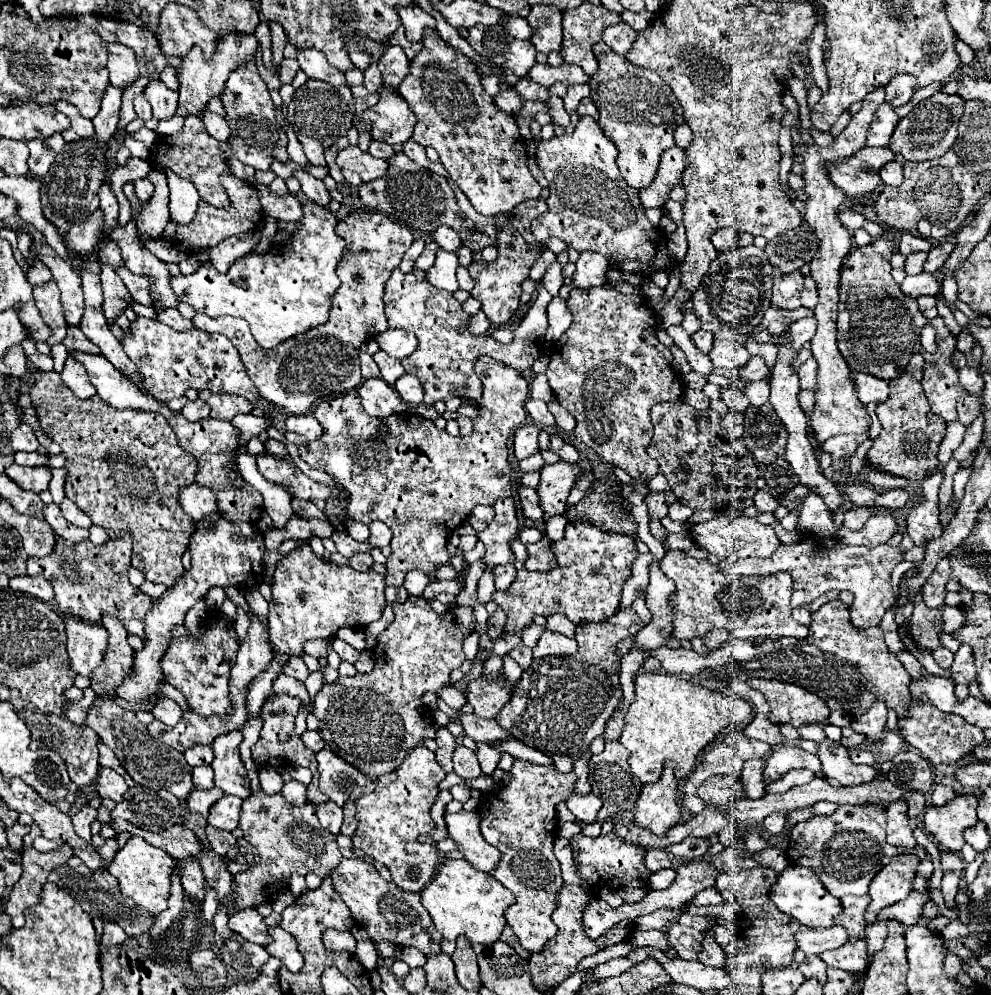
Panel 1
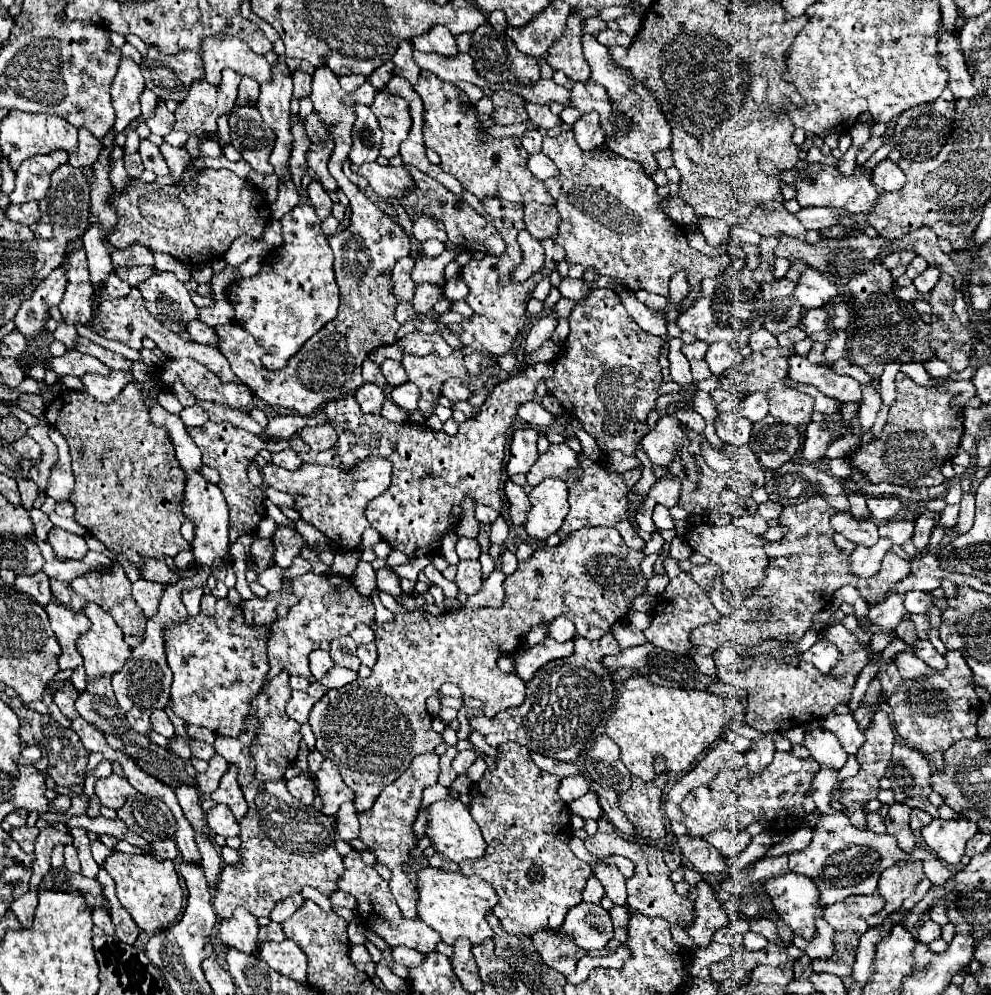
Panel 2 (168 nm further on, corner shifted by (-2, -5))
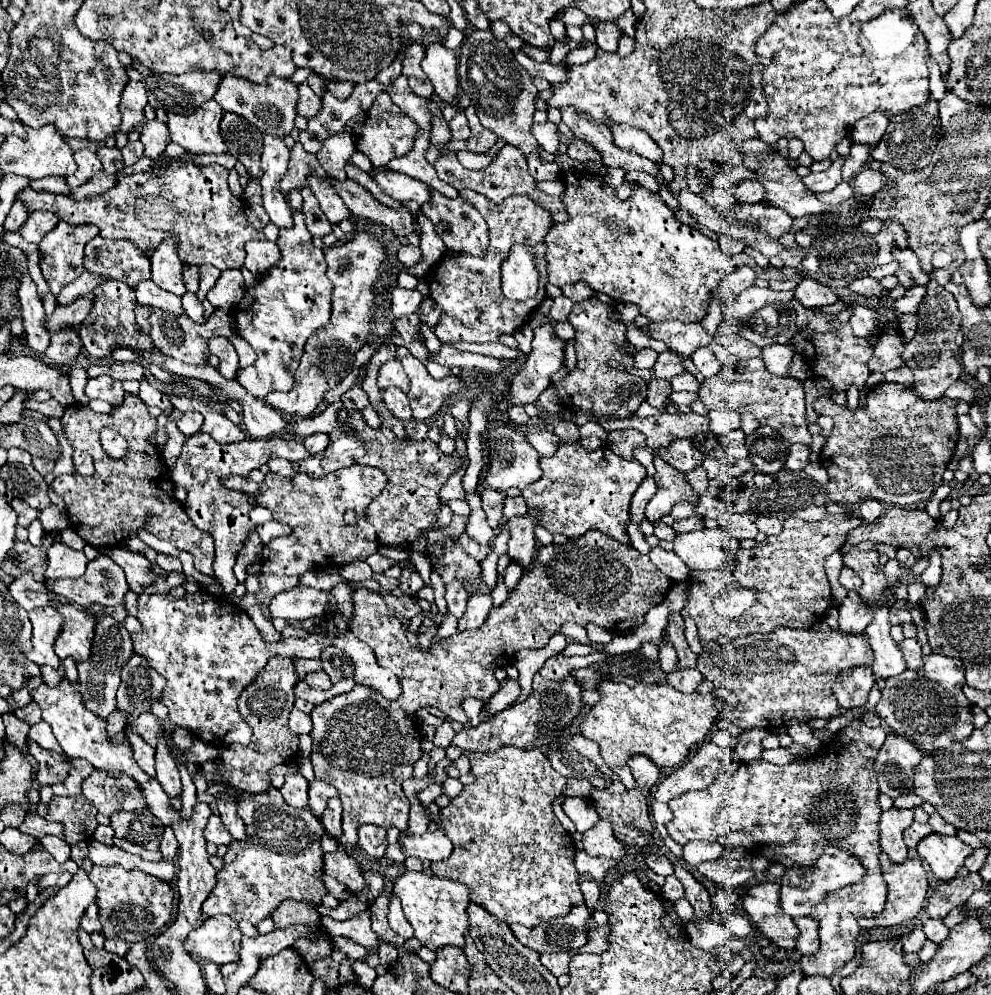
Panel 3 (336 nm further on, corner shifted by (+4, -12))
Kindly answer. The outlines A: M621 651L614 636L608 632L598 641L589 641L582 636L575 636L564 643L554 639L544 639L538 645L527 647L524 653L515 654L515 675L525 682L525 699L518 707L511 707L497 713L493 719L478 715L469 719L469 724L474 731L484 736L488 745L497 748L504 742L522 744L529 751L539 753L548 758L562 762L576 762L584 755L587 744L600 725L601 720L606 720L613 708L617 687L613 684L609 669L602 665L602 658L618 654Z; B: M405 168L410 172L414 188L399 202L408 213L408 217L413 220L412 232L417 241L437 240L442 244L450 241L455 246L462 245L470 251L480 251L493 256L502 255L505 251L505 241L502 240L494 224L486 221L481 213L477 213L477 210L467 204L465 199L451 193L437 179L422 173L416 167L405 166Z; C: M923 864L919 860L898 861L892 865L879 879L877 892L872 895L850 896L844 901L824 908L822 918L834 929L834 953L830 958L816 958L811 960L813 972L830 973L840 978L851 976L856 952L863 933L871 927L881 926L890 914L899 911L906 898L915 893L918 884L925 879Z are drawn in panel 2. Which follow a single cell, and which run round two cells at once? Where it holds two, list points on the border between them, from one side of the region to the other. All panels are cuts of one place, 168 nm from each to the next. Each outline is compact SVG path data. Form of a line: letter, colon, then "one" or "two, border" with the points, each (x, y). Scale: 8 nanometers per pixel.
A: two, border (574, 639), (574, 650), (569, 655), (553, 658), (546, 662), (525, 682)
B: two, border (413, 219), (419, 212), (435, 218), (443, 225), (447, 240)
C: two, border (876, 892), (882, 897), (884, 903), (881, 909), (865, 921), (869, 927)

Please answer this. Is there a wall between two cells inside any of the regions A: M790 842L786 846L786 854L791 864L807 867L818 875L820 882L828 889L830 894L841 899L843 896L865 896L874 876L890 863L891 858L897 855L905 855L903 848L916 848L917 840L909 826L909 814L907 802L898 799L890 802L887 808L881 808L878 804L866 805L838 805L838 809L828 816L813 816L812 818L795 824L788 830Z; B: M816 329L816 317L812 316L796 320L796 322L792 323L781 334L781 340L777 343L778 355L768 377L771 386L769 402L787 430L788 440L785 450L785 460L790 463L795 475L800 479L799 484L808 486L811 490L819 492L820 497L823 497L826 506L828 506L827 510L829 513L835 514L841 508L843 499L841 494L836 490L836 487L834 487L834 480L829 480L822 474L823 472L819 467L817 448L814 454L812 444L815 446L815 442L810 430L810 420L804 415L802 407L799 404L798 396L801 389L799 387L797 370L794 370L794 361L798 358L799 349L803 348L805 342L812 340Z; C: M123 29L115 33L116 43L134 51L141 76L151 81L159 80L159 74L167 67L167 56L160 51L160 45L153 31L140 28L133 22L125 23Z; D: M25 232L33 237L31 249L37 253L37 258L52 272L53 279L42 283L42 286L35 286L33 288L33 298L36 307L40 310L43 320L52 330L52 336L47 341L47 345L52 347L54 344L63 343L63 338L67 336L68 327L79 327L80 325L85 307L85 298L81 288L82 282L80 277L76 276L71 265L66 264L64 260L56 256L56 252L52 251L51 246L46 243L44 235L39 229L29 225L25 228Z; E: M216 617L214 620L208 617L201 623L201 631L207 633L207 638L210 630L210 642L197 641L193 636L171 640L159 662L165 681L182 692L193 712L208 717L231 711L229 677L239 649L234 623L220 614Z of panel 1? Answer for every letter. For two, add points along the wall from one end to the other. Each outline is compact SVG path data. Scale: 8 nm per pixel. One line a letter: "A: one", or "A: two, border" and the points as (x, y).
A: two, border (886, 808), (885, 839), (891, 845), (902, 848)
B: two, border (789, 328), (788, 341), (798, 350)
C: one
D: two, border (52, 279), (55, 281), (60, 293), (58, 299), (63, 318), (69, 326)
E: one

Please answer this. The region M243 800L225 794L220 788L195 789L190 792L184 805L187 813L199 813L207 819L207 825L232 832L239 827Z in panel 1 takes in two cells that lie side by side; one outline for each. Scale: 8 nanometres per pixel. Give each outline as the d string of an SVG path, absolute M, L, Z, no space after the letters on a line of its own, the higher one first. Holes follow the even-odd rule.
M213 787L212 789L195 789L190 792L184 805L187 813L199 813L204 819L209 816L210 807L214 802L217 802L219 798L225 795L220 788Z
M222 795L222 798L219 798L210 807L207 825L232 832L232 830L239 827L242 803L243 800L238 796Z

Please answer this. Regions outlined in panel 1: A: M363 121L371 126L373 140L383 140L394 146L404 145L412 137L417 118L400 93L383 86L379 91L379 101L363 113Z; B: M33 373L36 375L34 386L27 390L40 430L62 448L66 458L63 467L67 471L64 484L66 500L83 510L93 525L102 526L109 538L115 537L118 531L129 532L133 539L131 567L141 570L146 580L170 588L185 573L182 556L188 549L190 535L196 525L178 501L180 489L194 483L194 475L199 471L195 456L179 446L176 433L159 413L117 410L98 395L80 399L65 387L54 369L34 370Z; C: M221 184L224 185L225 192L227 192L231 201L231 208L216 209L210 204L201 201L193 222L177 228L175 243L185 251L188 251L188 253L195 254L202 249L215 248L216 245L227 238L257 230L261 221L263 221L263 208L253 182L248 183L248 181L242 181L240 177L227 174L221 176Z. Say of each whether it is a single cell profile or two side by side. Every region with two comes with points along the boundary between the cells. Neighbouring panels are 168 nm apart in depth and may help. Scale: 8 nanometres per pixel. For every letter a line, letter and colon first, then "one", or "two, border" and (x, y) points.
A: one
B: one
C: one

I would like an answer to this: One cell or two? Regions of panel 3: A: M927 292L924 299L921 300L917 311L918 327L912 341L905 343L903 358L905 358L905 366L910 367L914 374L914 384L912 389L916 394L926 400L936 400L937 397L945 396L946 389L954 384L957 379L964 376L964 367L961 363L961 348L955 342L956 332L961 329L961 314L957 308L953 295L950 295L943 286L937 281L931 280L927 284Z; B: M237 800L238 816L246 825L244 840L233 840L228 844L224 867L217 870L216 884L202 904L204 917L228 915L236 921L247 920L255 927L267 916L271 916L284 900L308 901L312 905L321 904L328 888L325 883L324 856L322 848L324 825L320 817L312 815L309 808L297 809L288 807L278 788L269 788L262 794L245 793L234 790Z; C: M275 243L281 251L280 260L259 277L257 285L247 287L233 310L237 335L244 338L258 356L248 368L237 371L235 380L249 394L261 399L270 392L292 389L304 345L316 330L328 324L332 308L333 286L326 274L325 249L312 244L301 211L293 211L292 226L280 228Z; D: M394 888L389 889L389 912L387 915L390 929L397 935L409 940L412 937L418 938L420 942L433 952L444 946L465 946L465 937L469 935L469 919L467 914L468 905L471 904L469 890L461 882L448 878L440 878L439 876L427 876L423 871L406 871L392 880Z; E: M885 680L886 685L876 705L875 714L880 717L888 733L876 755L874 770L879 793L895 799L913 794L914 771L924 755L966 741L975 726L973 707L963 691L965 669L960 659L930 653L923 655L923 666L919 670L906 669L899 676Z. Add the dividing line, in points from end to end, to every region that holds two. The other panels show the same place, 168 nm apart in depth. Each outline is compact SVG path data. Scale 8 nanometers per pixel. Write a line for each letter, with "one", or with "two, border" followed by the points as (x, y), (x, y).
A: one
B: one
C: one
D: two, border (390, 893), (392, 892), (399, 900), (401, 909), (411, 926), (414, 936)
E: two, border (888, 732), (894, 732), (909, 739), (925, 754)

